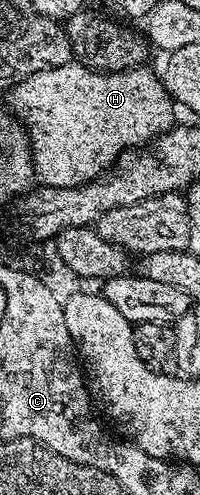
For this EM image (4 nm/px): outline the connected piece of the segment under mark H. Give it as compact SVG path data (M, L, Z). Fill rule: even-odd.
M73 64L44 71L39 81L54 98L54 102L46 106L43 99L37 98L36 77L17 83L17 102L29 109L20 111L19 118L28 133L29 147L33 149L33 173L42 187L63 189L87 185L106 173L122 153L144 147L173 128L177 120L175 104L160 77L147 69L142 66L124 72L106 73L92 70L84 64Z

